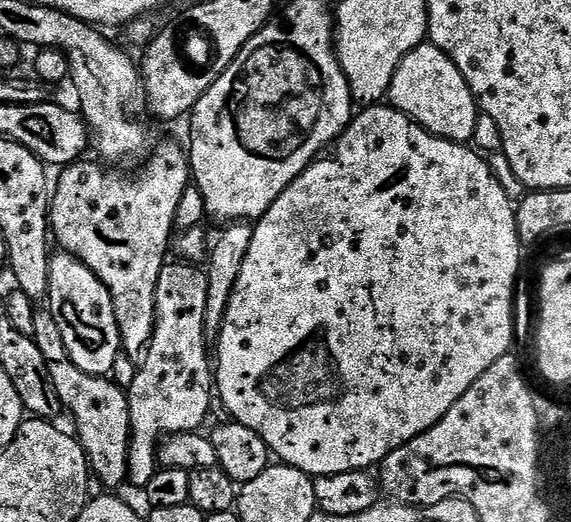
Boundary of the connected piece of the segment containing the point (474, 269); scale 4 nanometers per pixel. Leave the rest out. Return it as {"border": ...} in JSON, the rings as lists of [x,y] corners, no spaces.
{"border":[[[368,106],[353,115],[352,123],[348,125],[340,139],[336,141],[334,151],[336,153],[333,156],[325,155],[323,158],[313,162],[272,203],[268,213],[260,217],[255,225],[254,242],[250,242],[246,262],[242,262],[242,274],[238,274],[238,282],[234,286],[230,306],[224,315],[224,325],[220,331],[220,338],[214,344],[214,384],[218,389],[219,402],[221,400],[224,403],[225,410],[232,415],[229,417],[235,423],[250,426],[250,430],[257,432],[266,442],[269,453],[277,461],[286,463],[291,468],[302,470],[306,475],[313,478],[346,474],[348,471],[358,471],[360,469],[368,470],[372,468],[371,464],[373,466],[379,465],[398,446],[409,444],[418,434],[430,430],[430,426],[437,424],[448,413],[450,406],[454,406],[454,402],[458,402],[458,398],[462,398],[462,394],[466,394],[466,390],[470,390],[470,386],[474,386],[474,382],[478,382],[478,378],[482,378],[482,374],[486,374],[486,370],[490,370],[490,366],[494,362],[498,362],[498,358],[509,355],[511,348],[508,347],[512,344],[512,299],[516,296],[516,279],[520,276],[520,248],[522,249],[522,241],[516,225],[514,200],[508,197],[507,190],[500,185],[499,178],[492,173],[491,166],[484,161],[487,159],[475,147],[464,142],[444,140],[441,136],[428,132],[421,124],[414,122],[409,116],[399,112],[397,108],[391,106]]]}

